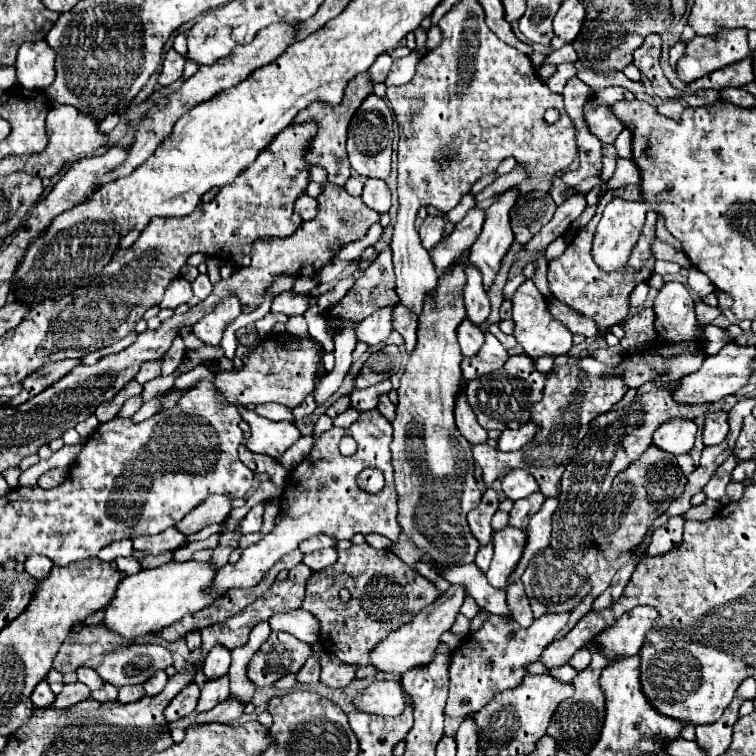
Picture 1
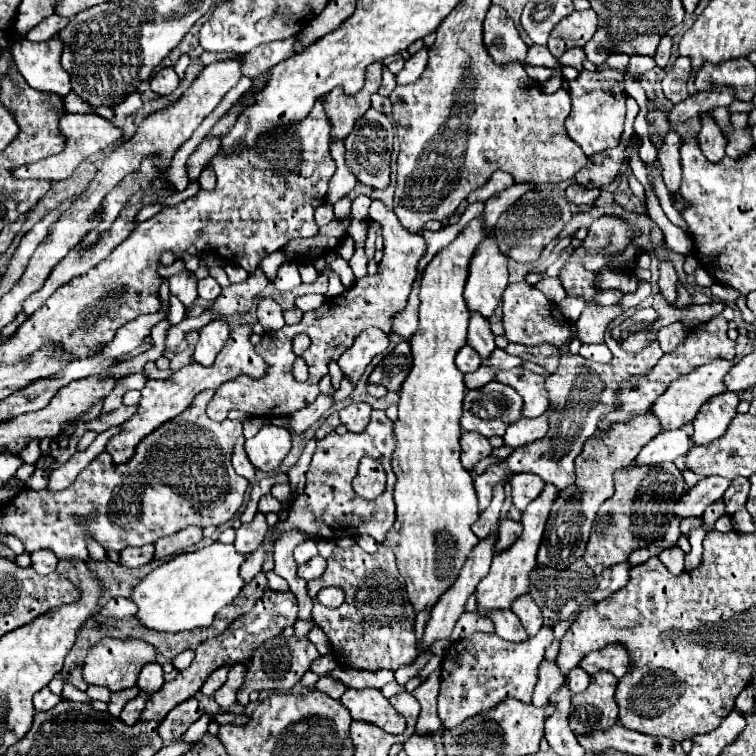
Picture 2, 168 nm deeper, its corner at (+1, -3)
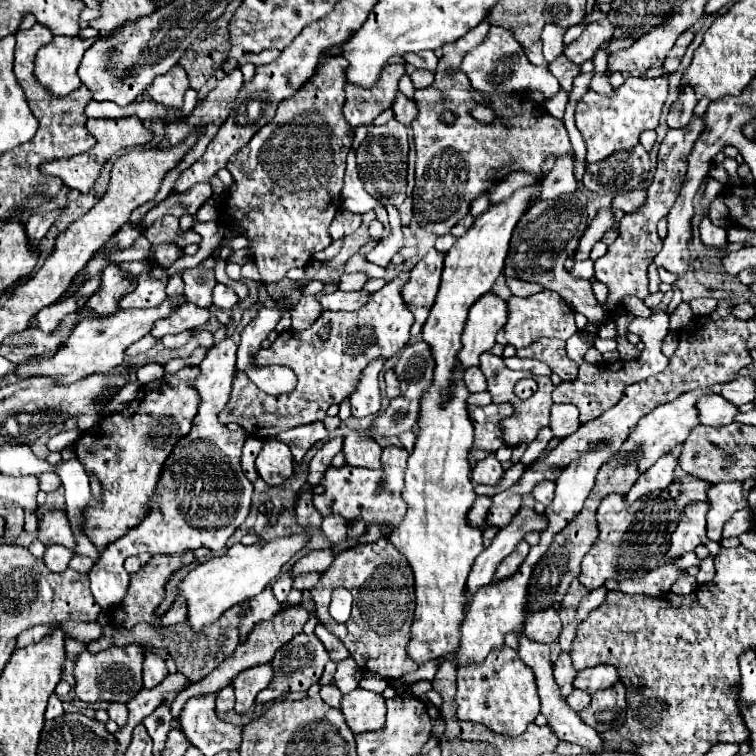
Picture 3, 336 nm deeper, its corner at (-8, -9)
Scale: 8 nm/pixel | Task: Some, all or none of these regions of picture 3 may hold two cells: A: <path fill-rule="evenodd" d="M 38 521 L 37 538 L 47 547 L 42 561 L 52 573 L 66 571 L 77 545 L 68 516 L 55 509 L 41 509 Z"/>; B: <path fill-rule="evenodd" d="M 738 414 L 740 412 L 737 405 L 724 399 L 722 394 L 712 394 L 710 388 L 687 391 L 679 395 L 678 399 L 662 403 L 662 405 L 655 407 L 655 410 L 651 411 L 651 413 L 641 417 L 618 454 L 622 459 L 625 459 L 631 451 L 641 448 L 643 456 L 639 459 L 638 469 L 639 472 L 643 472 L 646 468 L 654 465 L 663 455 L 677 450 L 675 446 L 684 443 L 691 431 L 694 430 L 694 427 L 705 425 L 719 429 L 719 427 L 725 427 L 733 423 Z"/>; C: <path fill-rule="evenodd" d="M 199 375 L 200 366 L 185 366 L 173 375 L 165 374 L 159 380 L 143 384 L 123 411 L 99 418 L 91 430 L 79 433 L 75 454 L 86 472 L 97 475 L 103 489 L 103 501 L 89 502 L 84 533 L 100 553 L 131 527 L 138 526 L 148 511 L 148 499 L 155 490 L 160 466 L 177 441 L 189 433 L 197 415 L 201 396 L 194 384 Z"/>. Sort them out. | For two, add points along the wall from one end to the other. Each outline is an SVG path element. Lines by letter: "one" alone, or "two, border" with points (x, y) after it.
A: two, border (47, 547), (55, 543), (65, 546), (73, 552)
B: two, border (711, 394), (703, 395), (696, 402), (700, 424)
C: one

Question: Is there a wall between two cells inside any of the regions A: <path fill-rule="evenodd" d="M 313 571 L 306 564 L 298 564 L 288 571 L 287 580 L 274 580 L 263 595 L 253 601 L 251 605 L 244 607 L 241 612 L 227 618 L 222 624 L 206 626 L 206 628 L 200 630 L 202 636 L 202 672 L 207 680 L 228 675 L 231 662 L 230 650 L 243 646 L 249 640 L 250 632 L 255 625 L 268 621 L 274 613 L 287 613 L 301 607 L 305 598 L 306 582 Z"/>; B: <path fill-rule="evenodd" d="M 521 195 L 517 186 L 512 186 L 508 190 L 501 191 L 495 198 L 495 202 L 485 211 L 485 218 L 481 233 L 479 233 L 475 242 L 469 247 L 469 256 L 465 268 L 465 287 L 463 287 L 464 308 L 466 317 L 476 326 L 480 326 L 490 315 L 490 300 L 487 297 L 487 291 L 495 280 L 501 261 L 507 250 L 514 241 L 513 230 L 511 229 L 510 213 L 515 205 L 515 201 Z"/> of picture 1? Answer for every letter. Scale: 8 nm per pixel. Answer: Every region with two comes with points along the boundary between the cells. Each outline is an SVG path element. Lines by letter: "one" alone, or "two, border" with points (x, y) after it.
A: two, border (229, 651), (222, 644), (216, 644), (205, 655), (203, 660)
B: two, border (467, 264), (472, 264), (481, 274), (482, 285), (486, 291)

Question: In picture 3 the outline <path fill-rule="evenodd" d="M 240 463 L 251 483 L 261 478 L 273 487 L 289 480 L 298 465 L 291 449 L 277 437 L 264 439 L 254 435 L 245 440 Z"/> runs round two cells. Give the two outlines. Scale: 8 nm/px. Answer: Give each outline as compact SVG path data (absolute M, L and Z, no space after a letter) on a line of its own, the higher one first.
M251 435L248 436L248 439L245 440L245 443L243 444L240 459L241 468L245 477L247 477L251 483L255 483L255 481L260 478L260 475L257 473L255 461L257 459L257 455L263 448L264 440L264 438L259 438Z
M276 437L266 438L264 440L263 448L257 455L255 465L260 478L269 486L275 487L280 486L283 482L290 479L298 463L294 462L291 449L285 443L282 443L282 441L279 441Z

